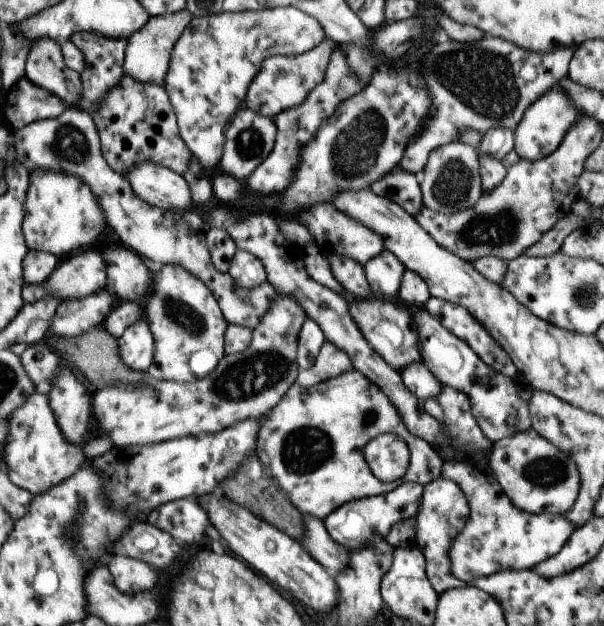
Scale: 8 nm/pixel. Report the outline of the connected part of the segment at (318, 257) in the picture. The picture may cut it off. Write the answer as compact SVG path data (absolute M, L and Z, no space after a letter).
M309 242L303 248L304 251L304 268L307 276L312 278L317 284L328 288L331 292L340 295L343 289L338 282L332 277L329 262L324 254L318 250L314 242Z

